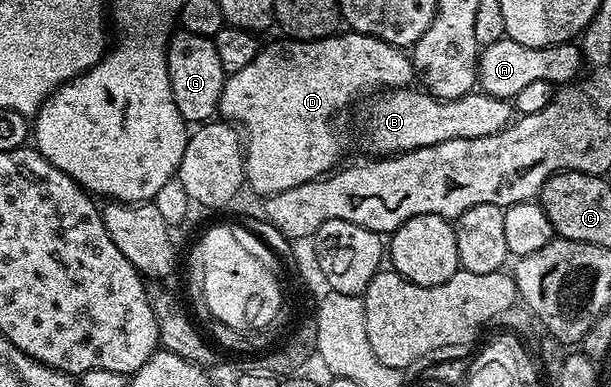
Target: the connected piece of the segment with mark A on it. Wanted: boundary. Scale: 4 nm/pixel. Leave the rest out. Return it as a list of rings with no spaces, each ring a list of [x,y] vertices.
[[[504,38],[481,48],[478,56],[478,87],[483,95],[513,101],[516,93],[520,93],[520,89],[524,89],[532,81],[565,85],[575,82],[583,71],[584,56],[577,42],[557,43],[551,47],[533,47]]]

